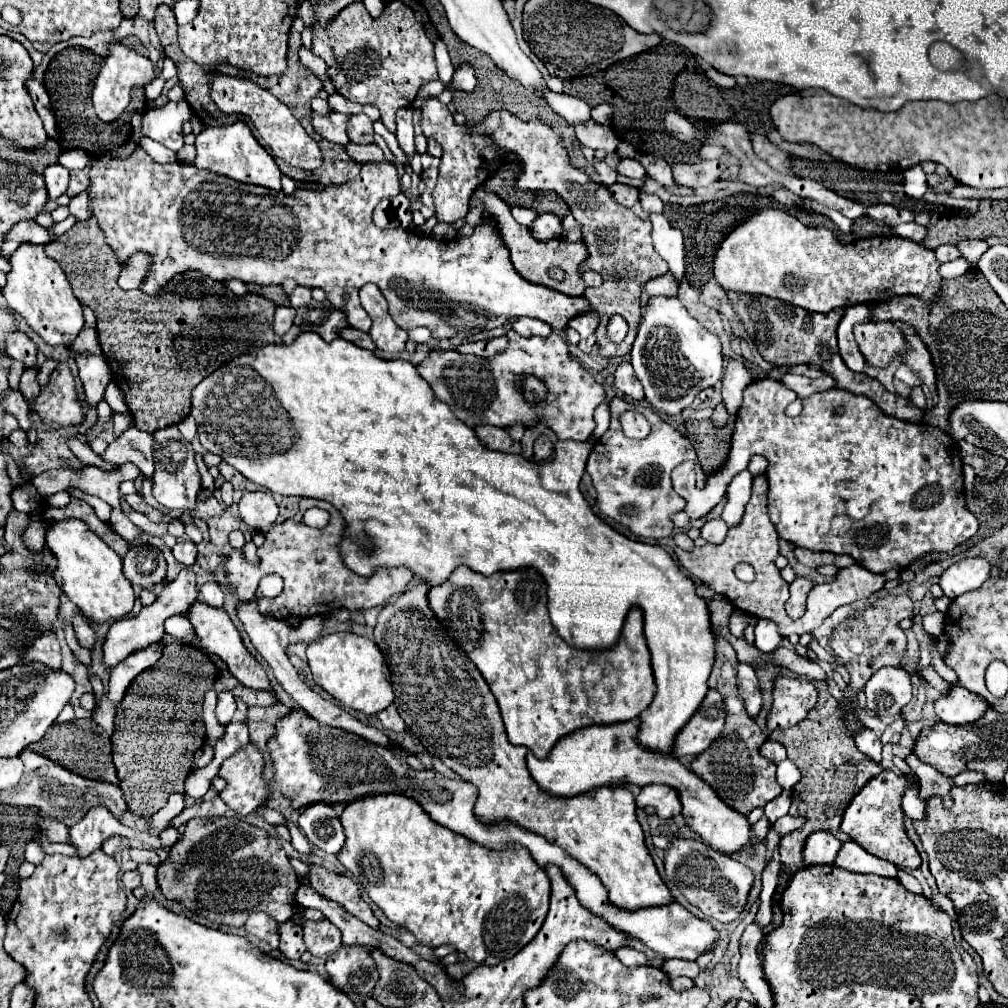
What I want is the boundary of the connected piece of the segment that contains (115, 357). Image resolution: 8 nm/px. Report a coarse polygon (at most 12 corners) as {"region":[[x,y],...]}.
{"region":[[97,220],[47,244],[135,428],[275,340],[275,302],[201,272],[125,292]]}

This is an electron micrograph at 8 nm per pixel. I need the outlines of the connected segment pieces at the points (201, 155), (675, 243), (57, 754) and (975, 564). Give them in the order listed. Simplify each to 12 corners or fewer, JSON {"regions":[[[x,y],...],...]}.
{"regions":[[[243,122],[205,126],[195,166],[281,190],[281,170]],[[651,214],[653,244],[683,280],[683,234],[669,226],[665,214]],[[93,718],[53,724],[27,750],[119,786],[111,738]],[[963,558],[941,576],[953,600],[977,590],[991,572],[987,558]]]}

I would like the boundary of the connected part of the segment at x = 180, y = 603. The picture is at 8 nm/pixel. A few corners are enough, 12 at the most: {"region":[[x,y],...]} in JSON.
{"region":[[191,570],[151,606],[117,620],[103,642],[109,668],[163,638],[165,620],[187,616],[197,600]]}

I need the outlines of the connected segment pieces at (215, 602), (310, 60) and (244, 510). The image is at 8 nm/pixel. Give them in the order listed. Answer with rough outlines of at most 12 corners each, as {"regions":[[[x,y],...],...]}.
{"regions":[[[217,582],[203,584],[203,600],[209,606],[221,608],[223,590]],[[299,48],[299,62],[321,80],[327,94],[335,86],[327,76],[327,64],[311,52]],[[245,492],[241,520],[253,530],[269,530],[277,504],[269,492]]]}

